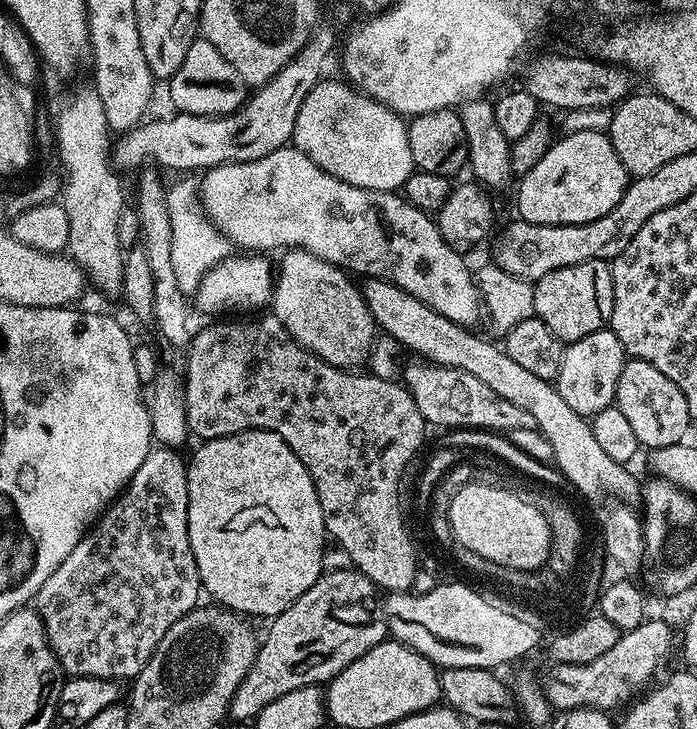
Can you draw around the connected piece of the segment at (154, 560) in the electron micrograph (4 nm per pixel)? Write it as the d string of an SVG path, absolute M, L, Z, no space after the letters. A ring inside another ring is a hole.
M153 446L124 491L66 554L66 562L42 582L34 597L48 645L69 677L131 681L144 669L166 630L201 603L202 585L188 534L188 466L180 455L177 449Z

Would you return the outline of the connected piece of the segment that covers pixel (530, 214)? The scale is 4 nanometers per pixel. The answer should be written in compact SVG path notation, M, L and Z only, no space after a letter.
M582 130L561 135L528 172L516 192L519 219L535 224L585 224L610 214L627 190L630 177L607 132Z

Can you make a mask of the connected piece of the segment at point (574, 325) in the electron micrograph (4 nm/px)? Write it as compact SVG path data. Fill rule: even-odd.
M607 260L578 262L574 266L562 266L562 270L550 270L546 278L532 284L532 289L535 319L543 322L565 345L609 327L614 310L614 286Z

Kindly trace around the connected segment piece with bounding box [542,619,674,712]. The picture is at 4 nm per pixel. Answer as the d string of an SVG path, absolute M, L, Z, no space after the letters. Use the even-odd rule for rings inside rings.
M645 619L634 630L620 635L618 642L614 642L606 654L594 658L594 662L552 666L548 677L542 680L544 696L549 705L560 712L575 708L613 710L671 654L672 634L674 628L666 622Z

